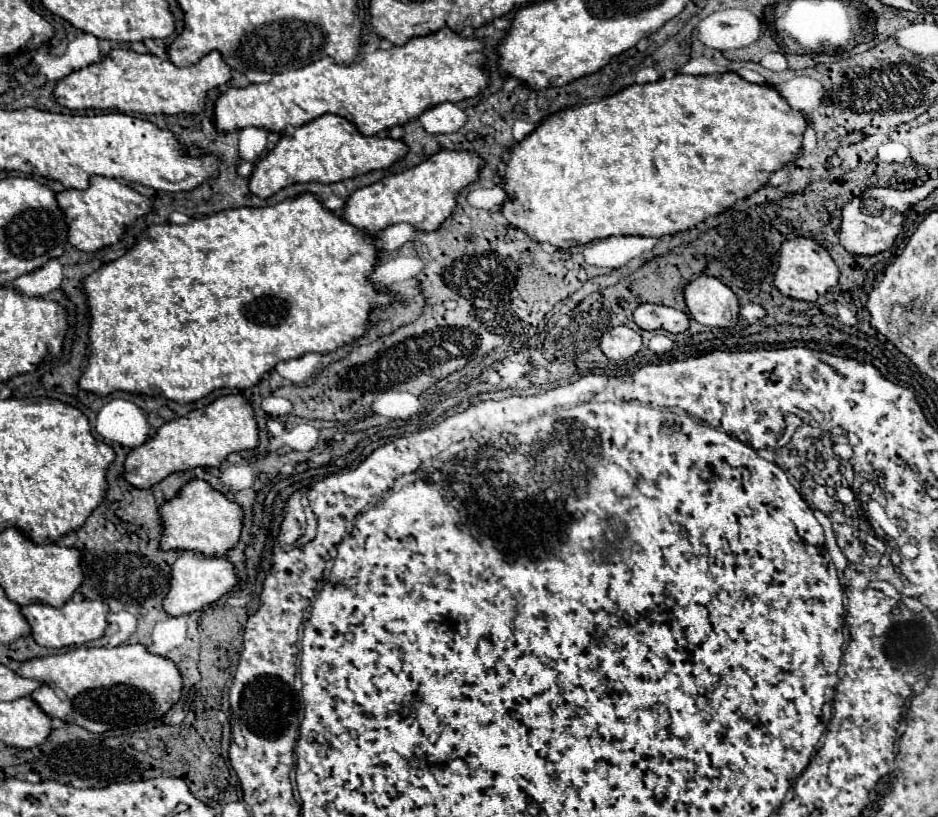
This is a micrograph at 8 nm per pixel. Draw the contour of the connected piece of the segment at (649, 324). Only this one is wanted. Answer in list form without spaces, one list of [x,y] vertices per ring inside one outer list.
[[[641,304],[633,312],[633,322],[643,330],[659,330],[665,328],[667,332],[685,332],[689,326],[689,318],[685,312],[661,306],[661,304]]]

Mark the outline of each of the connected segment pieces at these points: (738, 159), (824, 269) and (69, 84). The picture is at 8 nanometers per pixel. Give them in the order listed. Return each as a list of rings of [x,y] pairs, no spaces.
[[[735,72],[711,74],[711,76],[675,74],[675,76],[661,78],[649,84],[631,84],[613,96],[607,96],[607,98],[601,98],[597,102],[589,102],[577,108],[565,108],[561,112],[551,114],[527,138],[523,138],[521,142],[513,146],[513,150],[509,152],[509,158],[505,160],[503,190],[507,194],[507,200],[501,206],[501,216],[513,228],[531,236],[535,242],[549,242],[557,248],[573,248],[573,246],[581,246],[591,240],[609,238],[609,236],[661,238],[665,234],[689,230],[697,226],[699,222],[703,222],[707,216],[717,216],[725,208],[731,208],[737,200],[765,186],[769,176],[781,170],[799,152],[805,128],[807,128],[807,120],[803,118],[803,114],[793,110],[775,88],[745,82]]]
[[[799,236],[799,238],[789,238],[781,244],[779,268],[775,272],[775,286],[783,296],[815,302],[819,294],[825,294],[829,288],[837,286],[837,280],[839,280],[837,264],[829,256],[827,248],[823,248],[815,240]]]
[[[111,50],[101,62],[75,70],[61,78],[53,88],[53,96],[61,106],[71,110],[117,110],[125,114],[199,114],[203,100],[211,88],[225,84],[231,68],[219,52],[203,56],[197,64],[177,68],[169,60],[153,54],[137,54],[133,50]]]

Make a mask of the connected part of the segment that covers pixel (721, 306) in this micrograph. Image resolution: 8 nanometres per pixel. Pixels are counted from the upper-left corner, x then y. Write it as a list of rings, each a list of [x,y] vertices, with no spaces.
[[[699,274],[685,286],[685,304],[691,316],[705,326],[729,328],[739,320],[737,296],[719,278]]]

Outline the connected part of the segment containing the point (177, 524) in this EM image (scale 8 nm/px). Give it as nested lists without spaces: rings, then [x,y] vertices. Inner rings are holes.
[[[205,480],[187,482],[175,498],[159,506],[159,516],[163,522],[161,550],[195,550],[207,558],[217,558],[237,544],[241,532],[239,506],[215,492]]]

